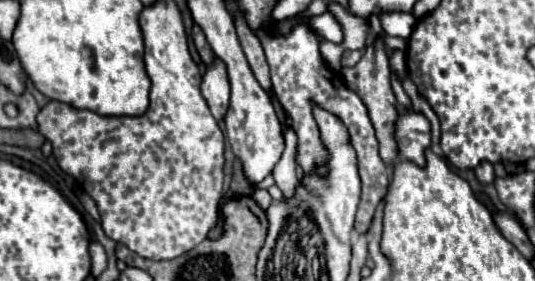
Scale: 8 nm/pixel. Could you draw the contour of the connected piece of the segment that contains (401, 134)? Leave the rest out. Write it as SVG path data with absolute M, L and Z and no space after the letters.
M400 114L396 122L396 142L404 160L414 162L416 166L424 166L424 152L430 148L430 124L424 114Z

